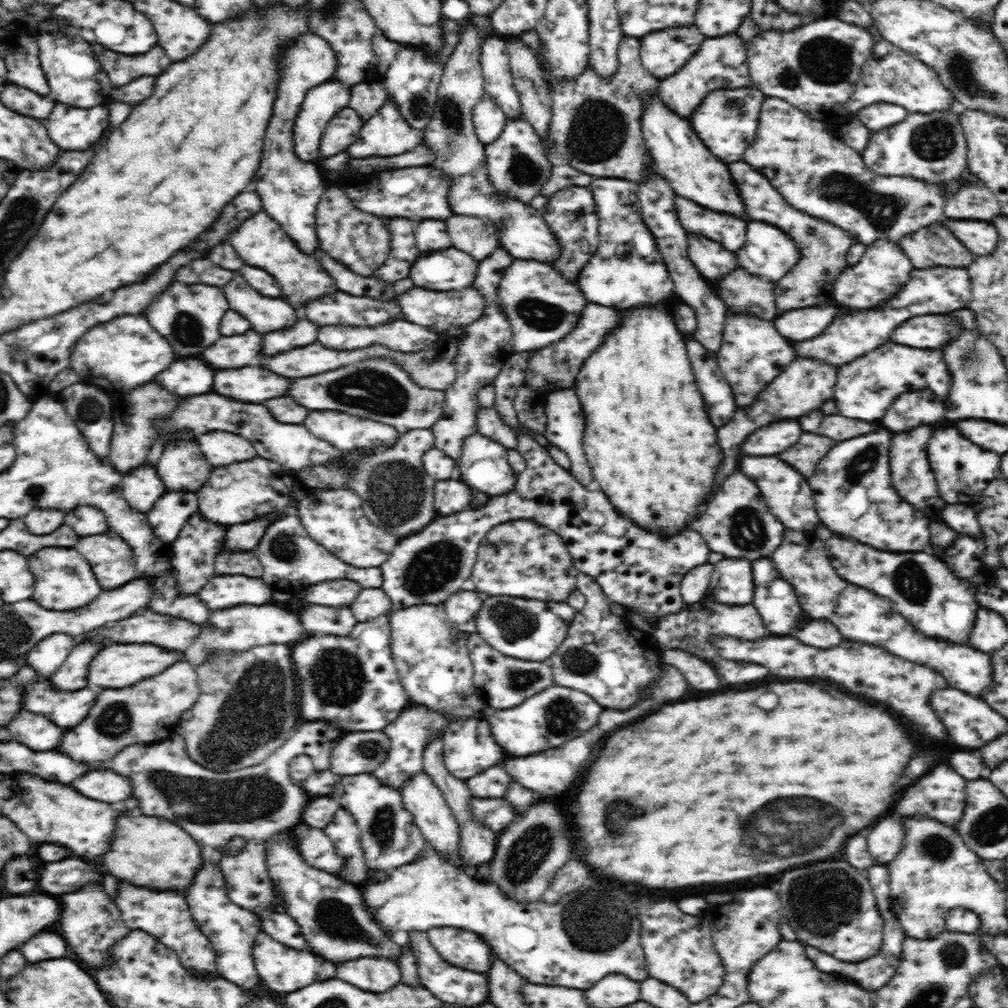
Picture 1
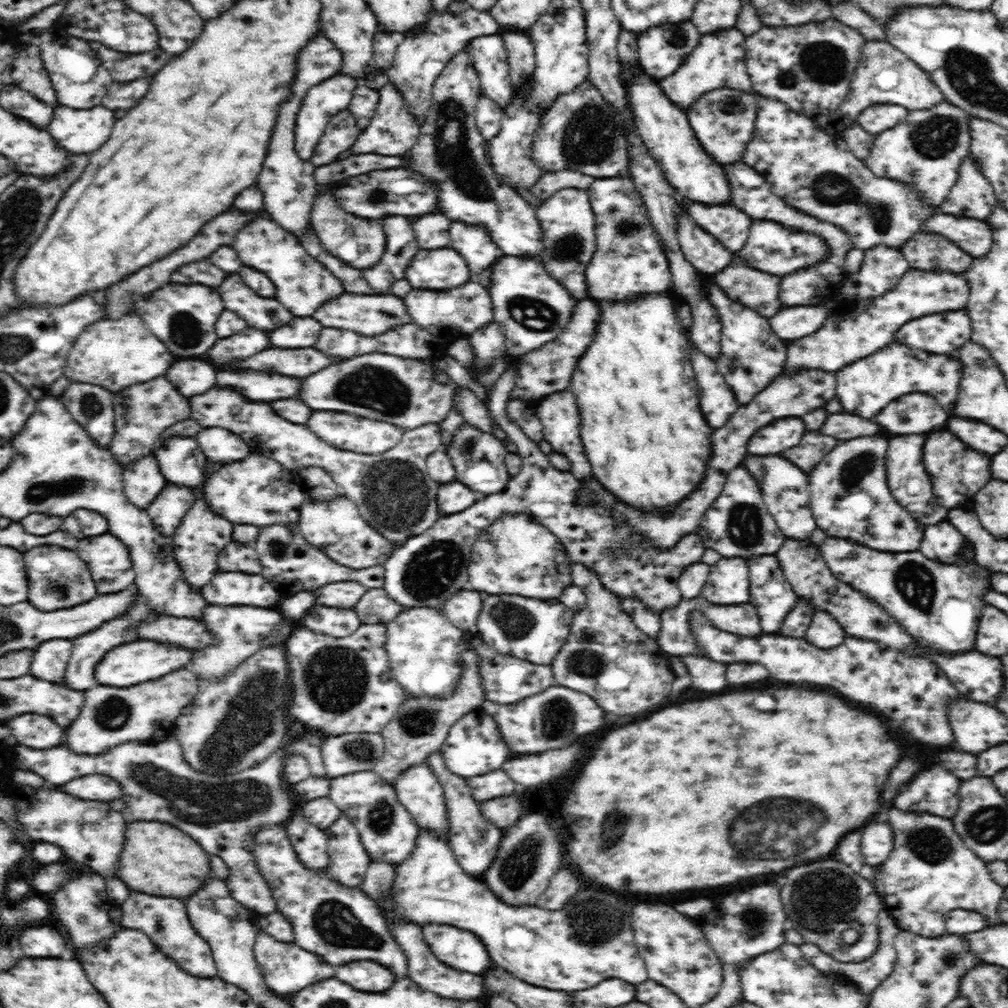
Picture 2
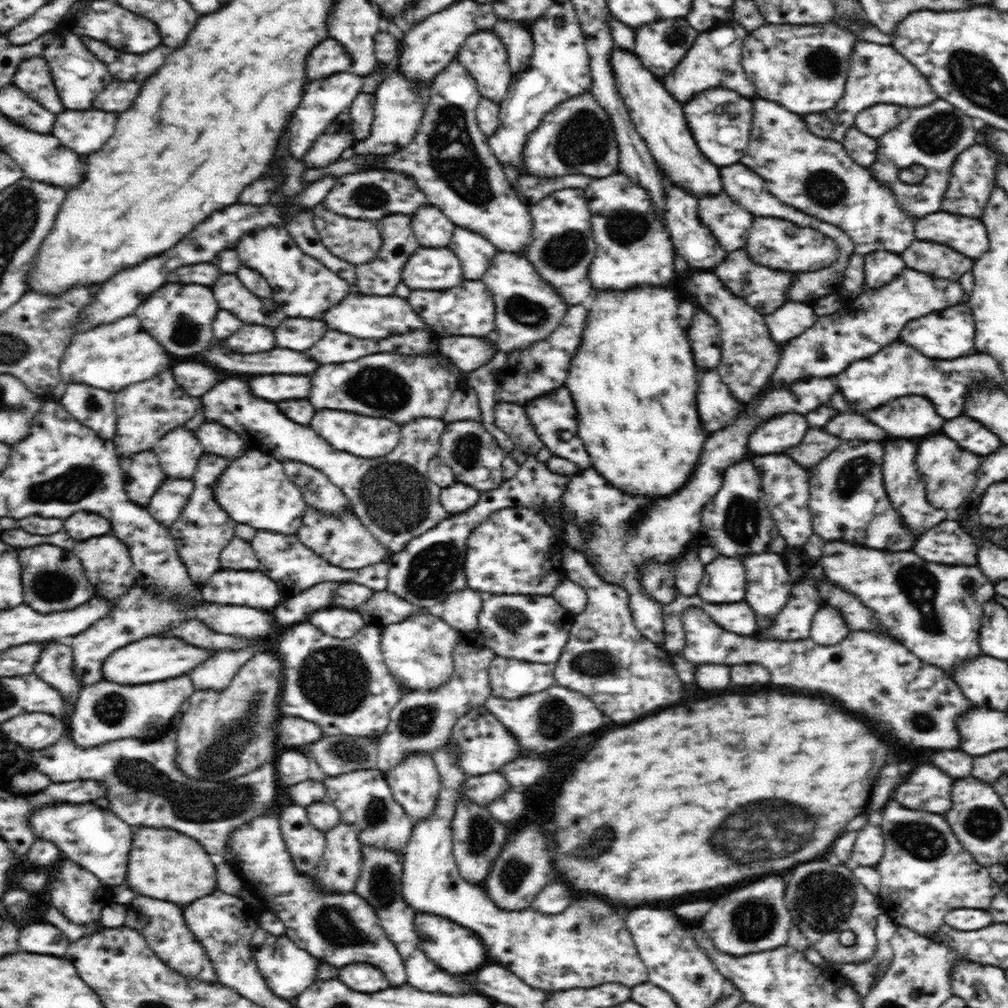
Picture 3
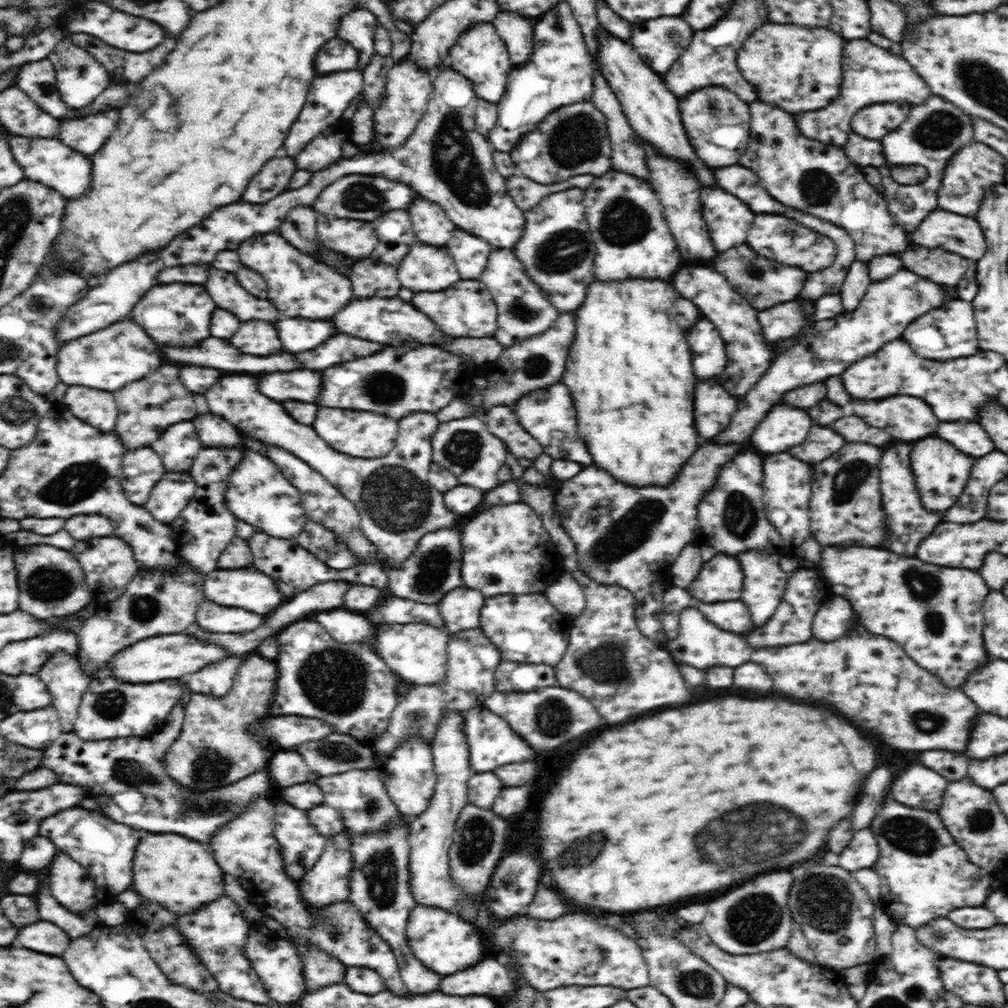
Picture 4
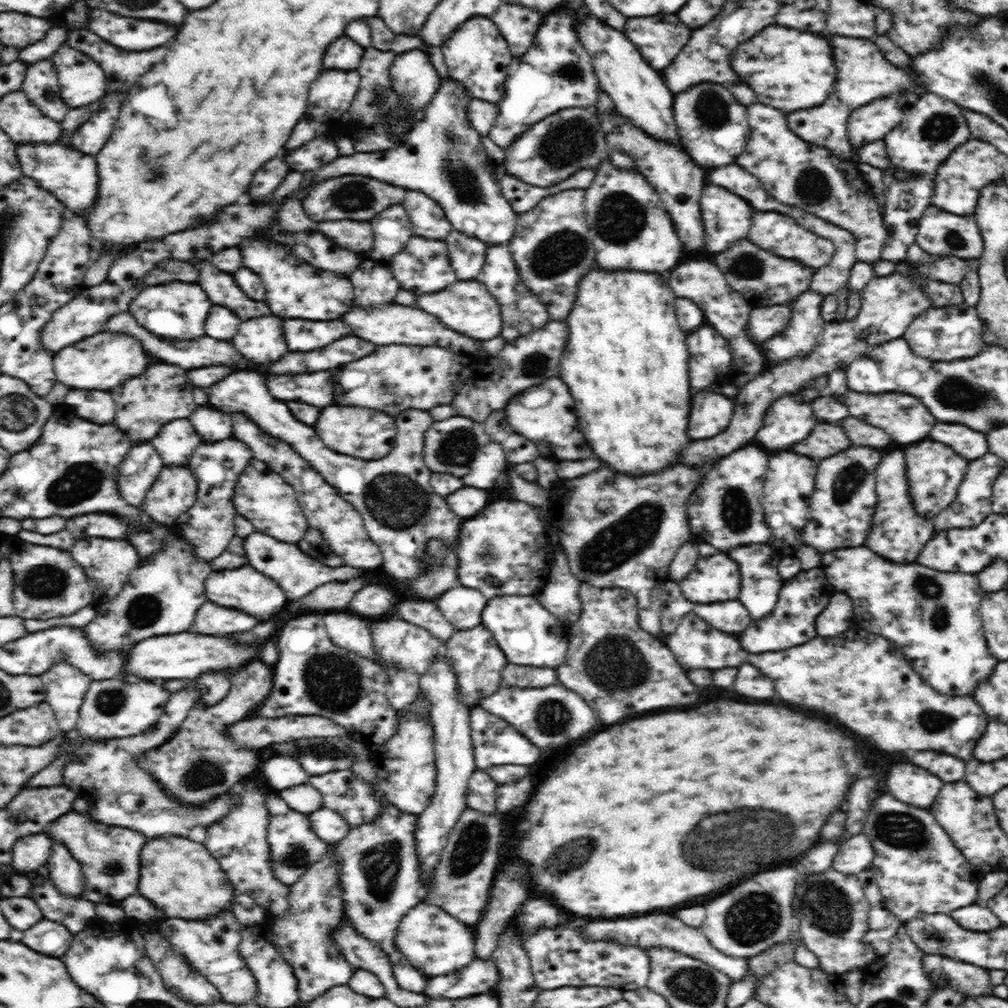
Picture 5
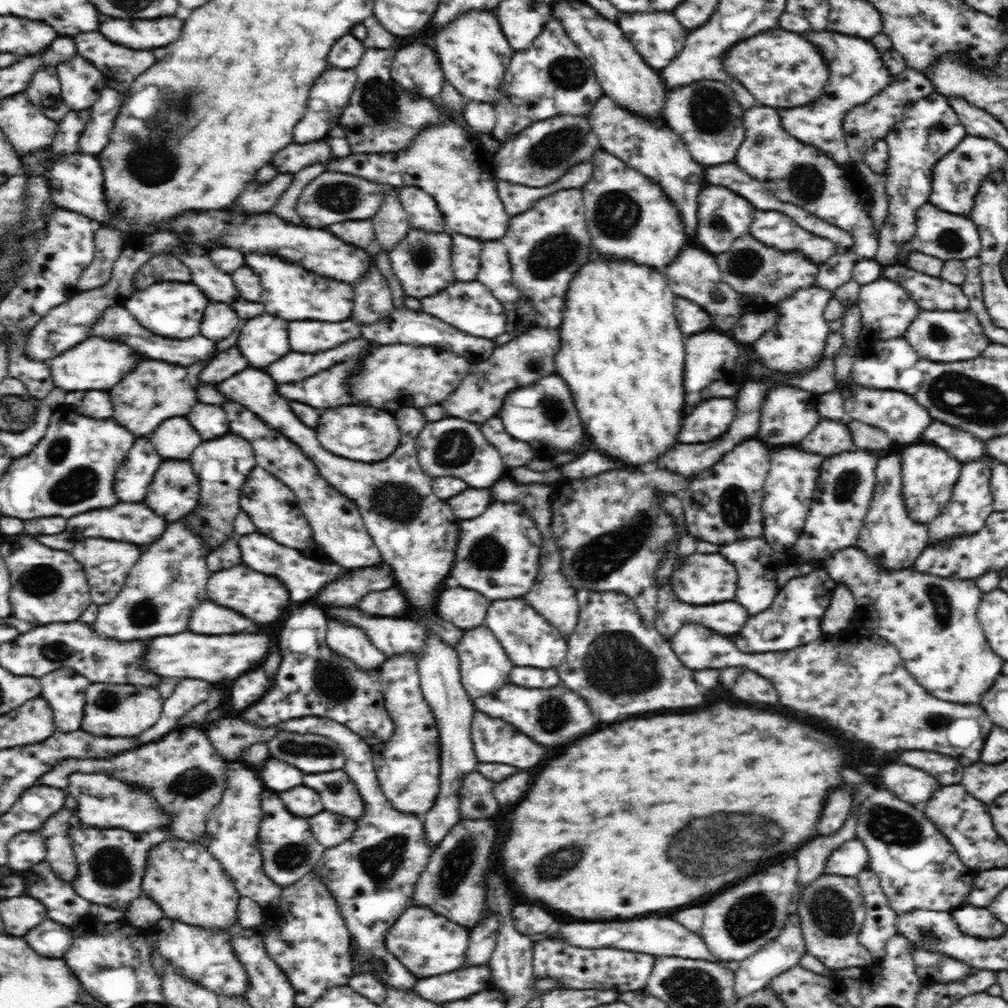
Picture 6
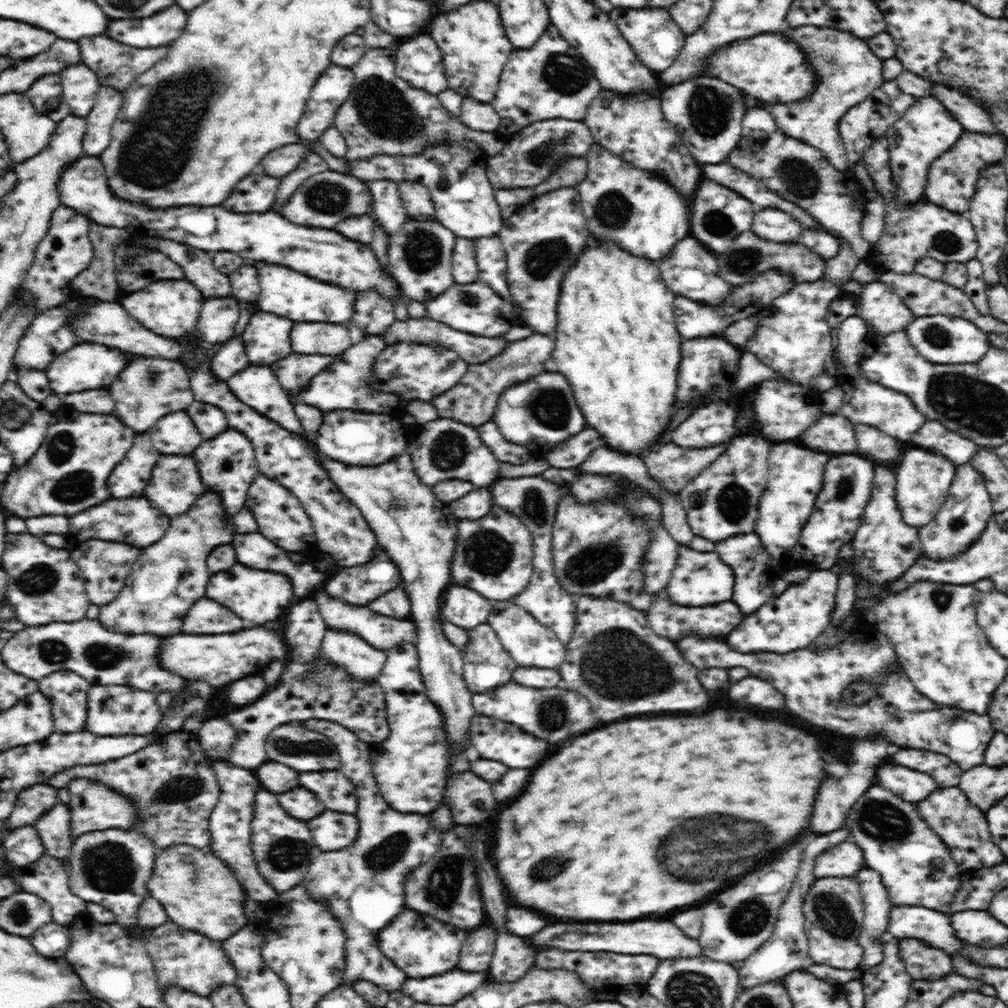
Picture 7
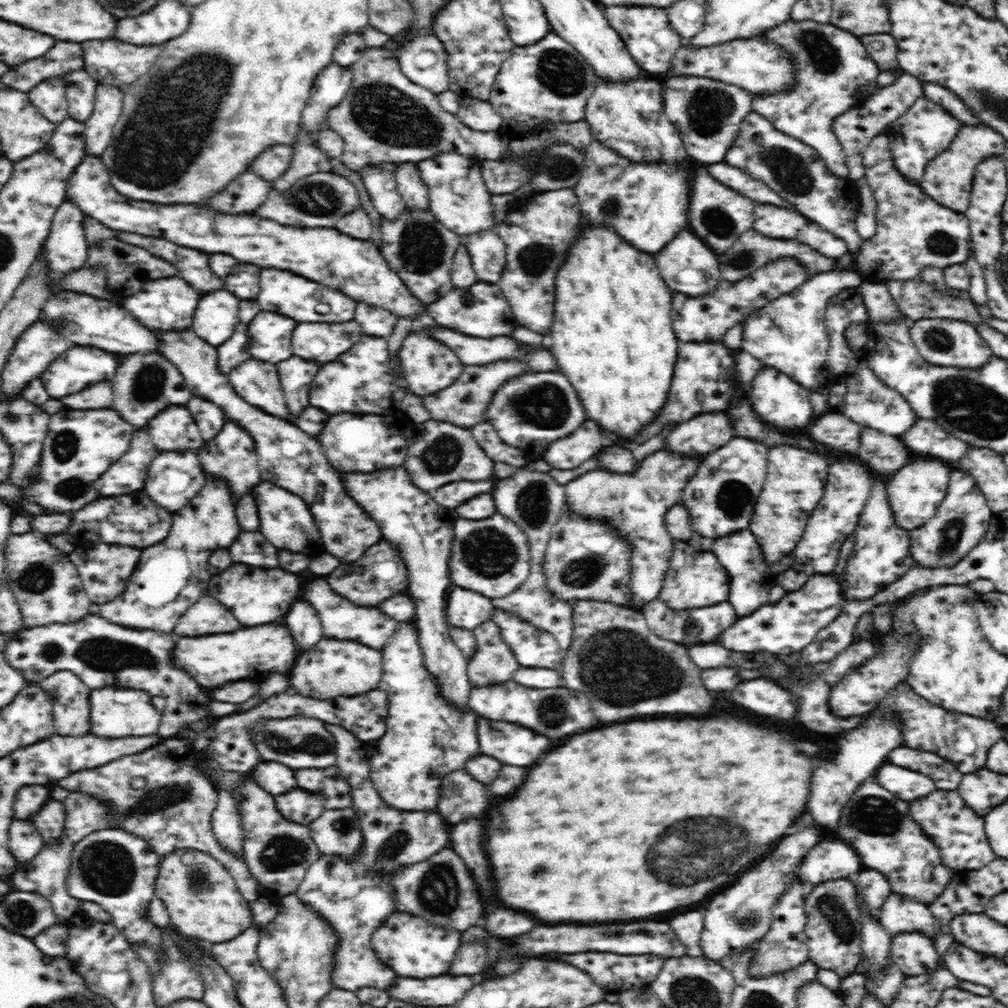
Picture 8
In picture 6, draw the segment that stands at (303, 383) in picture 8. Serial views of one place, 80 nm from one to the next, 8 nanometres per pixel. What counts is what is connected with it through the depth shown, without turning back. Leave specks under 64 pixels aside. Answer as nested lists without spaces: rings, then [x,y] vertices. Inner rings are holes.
[[[350,340],[346,344],[340,344],[340,348],[332,348],[328,352],[316,352],[316,354],[290,352],[282,360],[276,360],[266,370],[280,384],[290,384],[290,382],[294,384],[294,382],[300,382],[312,374],[318,374],[320,370],[332,368],[338,362],[360,356],[364,348],[368,348],[366,340]]]

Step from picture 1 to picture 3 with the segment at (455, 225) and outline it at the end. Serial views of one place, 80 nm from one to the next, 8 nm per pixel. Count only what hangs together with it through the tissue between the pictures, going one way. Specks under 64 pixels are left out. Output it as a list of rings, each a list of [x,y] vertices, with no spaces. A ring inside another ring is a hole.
[[[455,226],[448,248],[460,258],[466,280],[480,280],[490,266],[492,257],[500,252],[491,242],[484,240],[481,234],[461,226]]]

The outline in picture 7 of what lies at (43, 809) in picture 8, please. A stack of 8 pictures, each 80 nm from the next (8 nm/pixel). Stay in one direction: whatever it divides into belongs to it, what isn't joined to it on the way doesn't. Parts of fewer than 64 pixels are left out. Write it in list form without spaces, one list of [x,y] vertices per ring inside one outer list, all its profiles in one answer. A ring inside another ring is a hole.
[[[62,802],[56,804],[35,823],[34,828],[40,835],[46,852],[62,859],[62,862],[69,862],[73,840],[70,836],[71,812],[67,805]]]

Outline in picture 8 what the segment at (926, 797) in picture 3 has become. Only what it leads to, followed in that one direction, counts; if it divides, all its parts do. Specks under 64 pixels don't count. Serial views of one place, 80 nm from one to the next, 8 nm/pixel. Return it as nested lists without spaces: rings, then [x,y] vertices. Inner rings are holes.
[[[882,766],[880,772],[876,772],[876,782],[884,786],[888,792],[892,792],[900,800],[918,800],[928,796],[936,790],[934,782],[928,776],[922,776],[918,772],[898,768],[898,766]]]

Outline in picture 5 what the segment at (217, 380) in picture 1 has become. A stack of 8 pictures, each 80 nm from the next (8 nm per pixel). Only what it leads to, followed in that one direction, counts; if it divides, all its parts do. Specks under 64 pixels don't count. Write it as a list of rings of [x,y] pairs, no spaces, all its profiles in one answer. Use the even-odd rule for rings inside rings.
[[[332,370],[300,376],[268,376],[268,388],[278,400],[298,400],[320,408],[336,402]]]

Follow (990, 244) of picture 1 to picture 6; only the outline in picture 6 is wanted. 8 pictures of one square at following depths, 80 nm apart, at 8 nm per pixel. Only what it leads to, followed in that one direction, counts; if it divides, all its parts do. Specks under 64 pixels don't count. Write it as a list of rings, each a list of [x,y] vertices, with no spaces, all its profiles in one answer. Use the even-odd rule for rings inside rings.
[[[930,202],[924,204],[916,213],[916,232],[911,239],[903,242],[897,264],[907,266],[908,254],[910,252],[921,252],[940,260],[966,260],[972,257],[978,257],[982,250],[981,240],[978,229],[974,221],[968,216],[950,214],[949,212],[939,210]]]

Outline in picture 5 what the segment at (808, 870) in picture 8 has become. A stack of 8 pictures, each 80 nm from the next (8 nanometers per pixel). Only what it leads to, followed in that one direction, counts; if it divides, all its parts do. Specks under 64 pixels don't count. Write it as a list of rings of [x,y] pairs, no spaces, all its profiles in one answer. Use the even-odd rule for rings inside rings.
[[[864,834],[852,835],[850,840],[842,842],[832,861],[831,868],[850,876],[872,866],[874,849]]]

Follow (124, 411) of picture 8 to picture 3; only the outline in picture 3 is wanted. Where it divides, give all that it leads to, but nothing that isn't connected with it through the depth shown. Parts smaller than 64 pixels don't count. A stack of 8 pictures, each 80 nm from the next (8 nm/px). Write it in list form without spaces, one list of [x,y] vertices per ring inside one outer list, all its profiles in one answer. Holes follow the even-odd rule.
[[[164,370],[158,376],[144,380],[140,384],[132,384],[116,392],[116,414],[118,414],[118,428],[116,428],[114,445],[121,458],[150,450],[166,432],[184,424],[196,414],[194,398],[190,398],[174,380],[172,370]]]

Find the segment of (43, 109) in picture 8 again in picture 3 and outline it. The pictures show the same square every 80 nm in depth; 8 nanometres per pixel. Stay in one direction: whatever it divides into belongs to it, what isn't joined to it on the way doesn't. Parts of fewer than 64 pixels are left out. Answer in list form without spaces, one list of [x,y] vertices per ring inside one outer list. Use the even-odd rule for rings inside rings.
[[[34,56],[22,60],[13,75],[13,85],[54,114],[64,110],[64,104],[54,86],[50,66],[44,57]]]

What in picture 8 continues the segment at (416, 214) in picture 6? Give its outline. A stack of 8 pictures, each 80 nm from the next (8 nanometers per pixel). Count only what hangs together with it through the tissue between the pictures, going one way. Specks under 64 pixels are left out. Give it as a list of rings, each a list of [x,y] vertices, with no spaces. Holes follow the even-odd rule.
[[[414,163],[393,165],[398,192],[408,209],[430,209],[428,187],[420,177],[420,171]]]

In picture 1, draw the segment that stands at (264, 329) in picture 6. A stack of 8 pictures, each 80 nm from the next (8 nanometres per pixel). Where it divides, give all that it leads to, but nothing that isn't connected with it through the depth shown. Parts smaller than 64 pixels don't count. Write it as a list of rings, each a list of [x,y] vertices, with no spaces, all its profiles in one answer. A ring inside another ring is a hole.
[[[248,330],[240,336],[220,338],[212,348],[204,350],[204,360],[214,368],[242,368],[254,366],[262,350],[262,334]]]

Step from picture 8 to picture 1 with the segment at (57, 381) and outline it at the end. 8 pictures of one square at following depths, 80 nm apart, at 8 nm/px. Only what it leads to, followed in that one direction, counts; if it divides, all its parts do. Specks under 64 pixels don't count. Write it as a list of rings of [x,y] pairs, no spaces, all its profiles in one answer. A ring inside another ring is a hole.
[[[140,314],[140,316],[120,316],[92,327],[76,342],[71,352],[69,366],[86,384],[98,384],[96,378],[102,374],[100,388],[120,390],[122,386],[122,390],[132,390],[140,384],[154,380],[174,360],[176,354],[172,346],[162,336],[158,336],[158,332]],[[120,326],[122,326],[122,336],[120,336]],[[120,354],[122,354],[122,362],[120,362]]]

